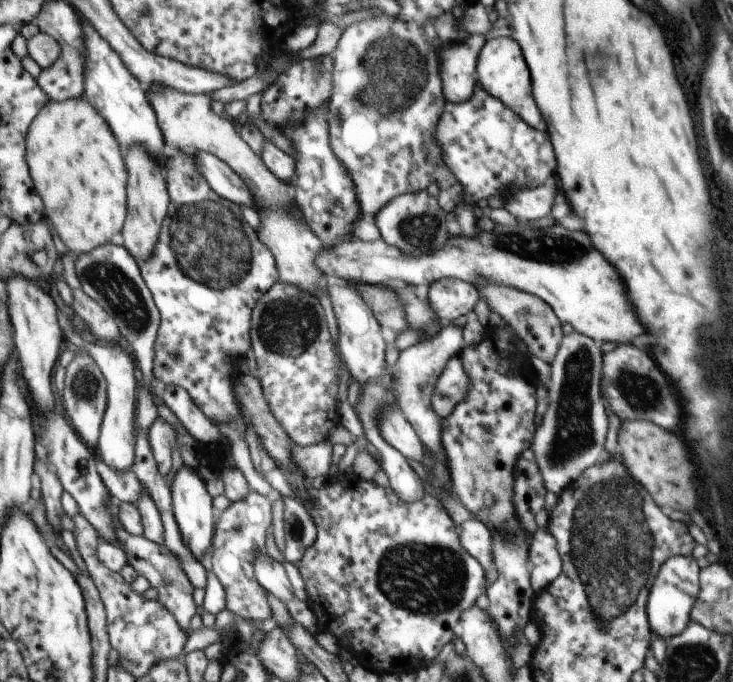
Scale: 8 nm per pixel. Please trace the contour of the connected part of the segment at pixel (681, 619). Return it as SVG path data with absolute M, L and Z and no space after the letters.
M672 556L662 564L654 576L646 603L646 616L657 638L668 640L677 636L688 625L690 610L698 593L699 571L700 568L693 557Z

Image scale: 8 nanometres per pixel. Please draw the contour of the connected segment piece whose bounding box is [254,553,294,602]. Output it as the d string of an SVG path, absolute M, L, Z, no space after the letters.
M257 553L254 564L254 576L267 589L267 592L276 596L282 602L293 598L291 585L281 563L275 561L267 553Z

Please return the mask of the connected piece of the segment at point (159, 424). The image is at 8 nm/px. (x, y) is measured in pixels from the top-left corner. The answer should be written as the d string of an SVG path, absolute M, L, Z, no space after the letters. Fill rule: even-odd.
M157 417L146 435L157 470L166 482L165 476L171 470L171 448L177 444L174 432L168 423Z

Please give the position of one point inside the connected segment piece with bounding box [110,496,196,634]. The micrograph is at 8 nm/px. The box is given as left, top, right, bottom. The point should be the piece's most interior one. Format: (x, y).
(155, 562)

